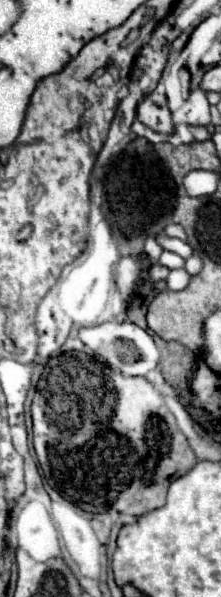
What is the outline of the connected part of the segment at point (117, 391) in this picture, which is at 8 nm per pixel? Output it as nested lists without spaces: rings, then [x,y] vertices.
[[[62,352],[46,364],[30,406],[34,422],[34,450],[50,488],[86,512],[110,508],[142,516],[166,502],[170,480],[196,466],[196,456],[178,428],[162,394],[142,376],[114,374],[106,364],[84,352]]]

